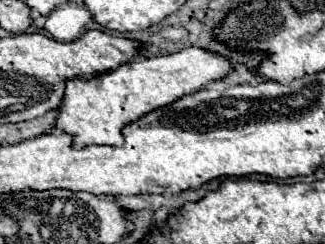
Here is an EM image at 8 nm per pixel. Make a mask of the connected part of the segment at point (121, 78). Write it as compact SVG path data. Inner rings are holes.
M185 48L175 54L157 58L135 58L117 70L97 74L93 78L71 78L65 84L55 128L73 136L73 148L91 144L119 146L123 142L121 128L143 114L167 106L183 94L193 94L205 84L221 78L231 70L231 62L199 48Z

